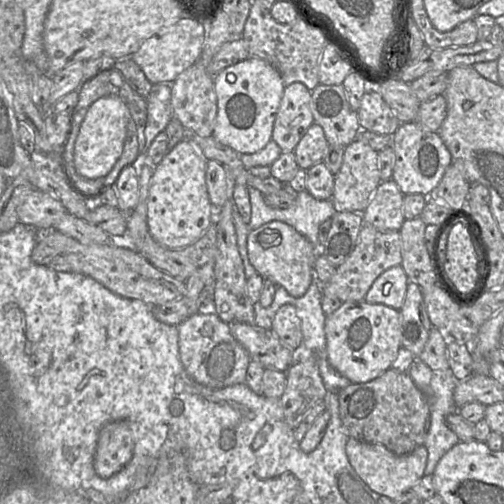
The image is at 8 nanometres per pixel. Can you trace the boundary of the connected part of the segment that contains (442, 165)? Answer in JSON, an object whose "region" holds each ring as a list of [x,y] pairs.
{"region":[[[416,122],[401,123],[393,134],[395,163],[392,180],[404,195],[429,196],[438,186],[453,159],[438,132],[424,129]]]}

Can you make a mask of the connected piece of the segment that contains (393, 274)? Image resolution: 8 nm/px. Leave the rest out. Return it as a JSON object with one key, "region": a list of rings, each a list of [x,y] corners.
{"region":[[[393,266],[373,282],[362,300],[400,310],[405,301],[408,283],[409,278],[402,266]]]}

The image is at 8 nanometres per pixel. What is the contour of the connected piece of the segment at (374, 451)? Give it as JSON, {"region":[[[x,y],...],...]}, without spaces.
{"region":[[[347,438],[346,455],[361,481],[374,493],[391,501],[408,493],[425,475],[427,451],[422,446],[406,455],[394,454],[385,448],[368,442]]]}

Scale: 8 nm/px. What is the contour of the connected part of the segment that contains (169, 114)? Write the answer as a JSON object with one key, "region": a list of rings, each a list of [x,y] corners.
{"region":[[[172,83],[153,84],[151,91],[146,98],[147,104],[147,124],[144,130],[145,145],[143,152],[140,153],[134,165],[139,167],[143,159],[146,158],[148,148],[155,137],[163,132],[169,123],[174,118],[170,103],[170,89]]]}

